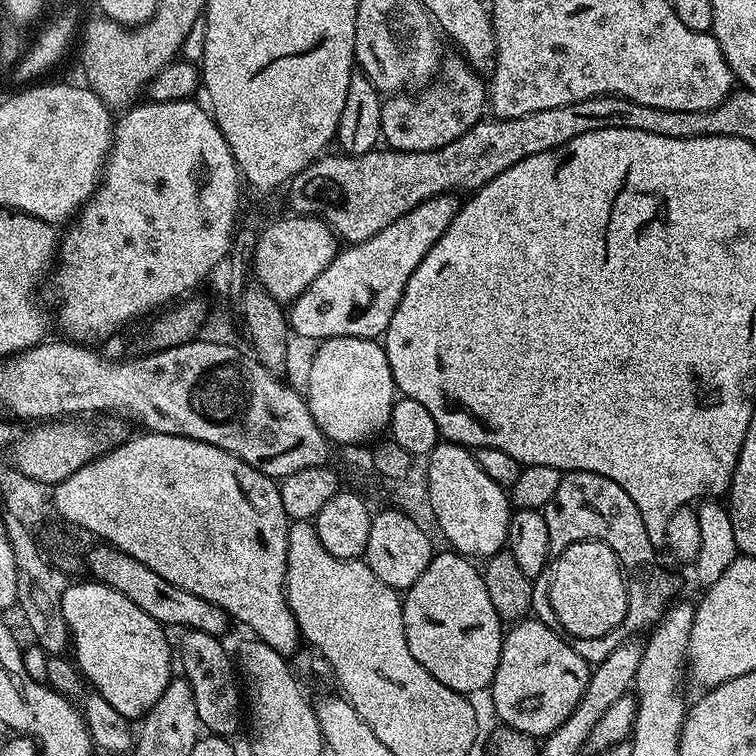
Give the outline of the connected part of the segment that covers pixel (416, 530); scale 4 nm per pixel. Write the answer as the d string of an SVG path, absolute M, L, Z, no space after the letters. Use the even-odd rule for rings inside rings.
M399 507L384 508L373 515L370 522L370 538L366 538L363 561L386 586L406 590L422 578L422 570L432 561L434 549L427 531L420 528L415 518Z

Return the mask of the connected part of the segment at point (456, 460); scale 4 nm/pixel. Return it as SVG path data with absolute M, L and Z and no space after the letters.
M441 442L426 458L426 475L430 490L430 506L434 506L436 527L439 528L445 541L461 556L469 558L487 558L495 552L501 551L508 543L508 527L514 511L510 503L509 493L498 482L494 482L478 466L475 451L462 444Z

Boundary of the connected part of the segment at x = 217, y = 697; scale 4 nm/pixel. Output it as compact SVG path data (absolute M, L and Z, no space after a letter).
M191 630L185 633L180 648L178 644L178 664L184 667L183 679L194 690L194 706L198 706L201 725L213 736L235 737L235 732L242 728L242 688L233 657L224 649L221 637Z

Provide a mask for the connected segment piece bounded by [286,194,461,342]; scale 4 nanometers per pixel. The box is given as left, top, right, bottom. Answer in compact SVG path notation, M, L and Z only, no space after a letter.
M452 194L423 200L414 210L402 214L398 222L390 222L386 230L374 234L374 238L341 247L330 266L306 286L298 299L291 301L286 312L291 331L317 342L332 336L370 340L383 337L394 310L398 310L410 274L414 274L434 242L446 234L446 226L454 222L460 205L461 201Z

